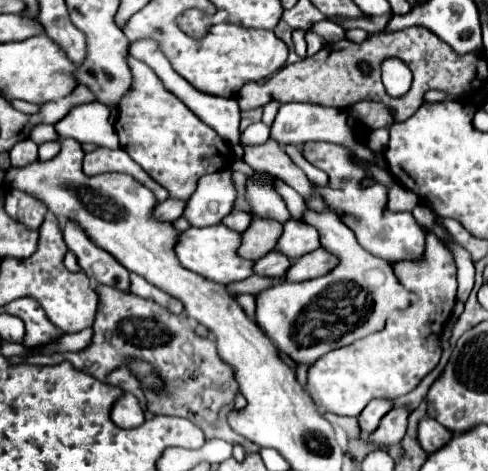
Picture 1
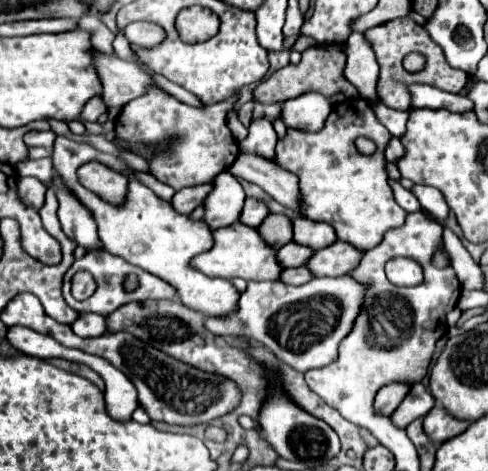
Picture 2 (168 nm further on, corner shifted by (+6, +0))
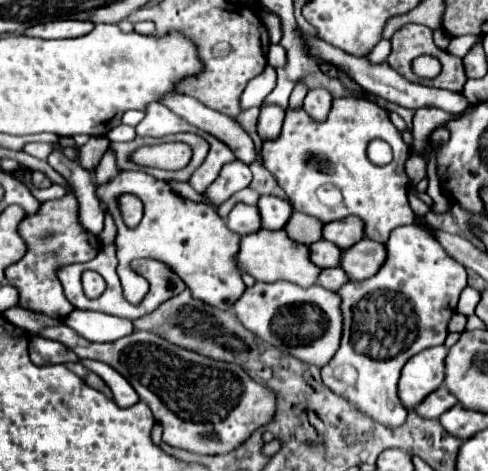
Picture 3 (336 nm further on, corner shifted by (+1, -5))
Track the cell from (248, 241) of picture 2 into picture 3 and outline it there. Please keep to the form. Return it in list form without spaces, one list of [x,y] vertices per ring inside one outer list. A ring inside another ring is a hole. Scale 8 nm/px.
[[[260,229],[256,233],[244,235],[240,239],[240,249],[236,253],[236,267],[242,273],[252,275],[256,281],[264,281],[264,283],[290,281],[300,287],[314,285],[314,279],[318,277],[318,271],[320,271],[314,263],[308,261],[308,247],[288,239],[284,229],[280,229],[280,231]]]

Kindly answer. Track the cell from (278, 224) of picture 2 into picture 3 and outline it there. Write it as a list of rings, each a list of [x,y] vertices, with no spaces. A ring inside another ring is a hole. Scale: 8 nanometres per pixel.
[[[294,211],[288,223],[284,225],[284,231],[292,241],[310,245],[322,237],[322,223],[318,223],[318,219],[310,219],[310,215],[302,215]]]

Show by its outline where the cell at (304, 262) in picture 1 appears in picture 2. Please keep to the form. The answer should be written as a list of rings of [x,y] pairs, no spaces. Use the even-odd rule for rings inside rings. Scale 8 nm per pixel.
[[[333,242],[331,246],[317,250],[313,258],[309,260],[309,270],[315,276],[341,276],[353,272],[357,268],[357,262],[361,262],[363,252],[355,246],[349,246],[349,242]]]

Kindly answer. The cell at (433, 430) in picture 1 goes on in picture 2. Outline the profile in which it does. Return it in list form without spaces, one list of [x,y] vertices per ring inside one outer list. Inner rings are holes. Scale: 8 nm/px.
[[[437,404],[423,420],[423,426],[425,426],[425,434],[435,440],[435,442],[445,442],[461,432],[467,430],[469,422],[465,420],[459,420],[459,418],[453,418],[447,410],[443,410],[441,404]]]

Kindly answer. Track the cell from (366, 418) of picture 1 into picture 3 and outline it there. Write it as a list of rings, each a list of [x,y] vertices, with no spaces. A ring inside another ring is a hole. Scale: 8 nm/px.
[[[430,347],[404,365],[398,381],[398,397],[406,409],[416,407],[426,395],[440,387],[444,379],[446,347]]]

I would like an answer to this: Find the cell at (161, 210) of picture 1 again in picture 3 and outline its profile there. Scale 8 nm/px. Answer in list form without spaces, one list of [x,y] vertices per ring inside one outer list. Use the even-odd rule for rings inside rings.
[[[234,161],[234,163],[228,163],[226,167],[222,167],[218,179],[206,189],[204,193],[204,199],[210,203],[210,205],[222,205],[226,199],[230,199],[236,191],[244,189],[250,185],[250,179],[252,179],[252,173],[250,173],[250,167],[246,167],[242,161]]]

